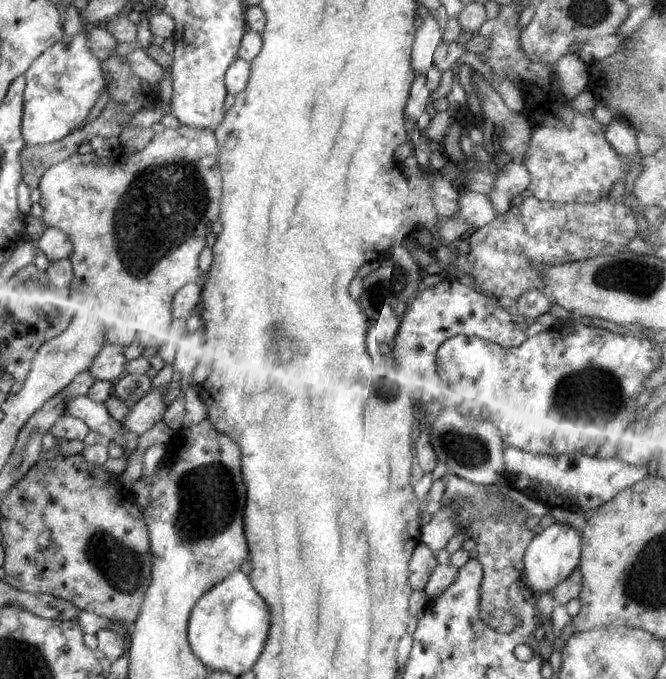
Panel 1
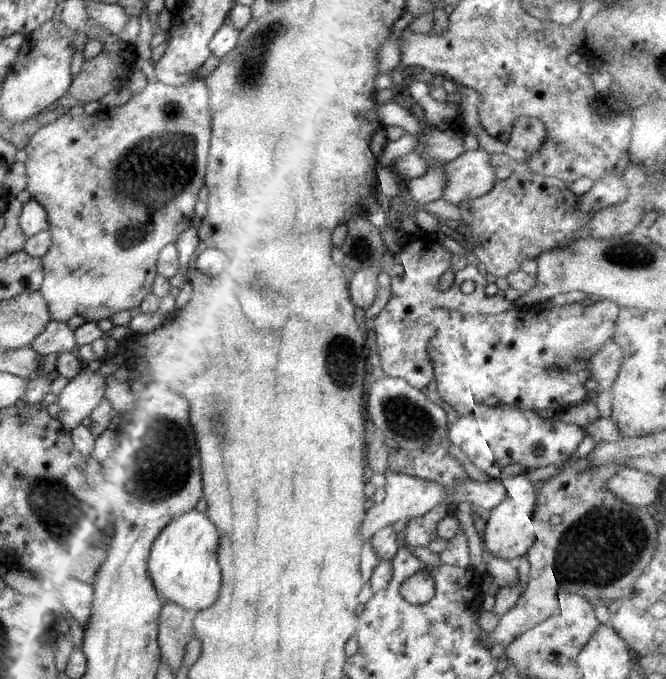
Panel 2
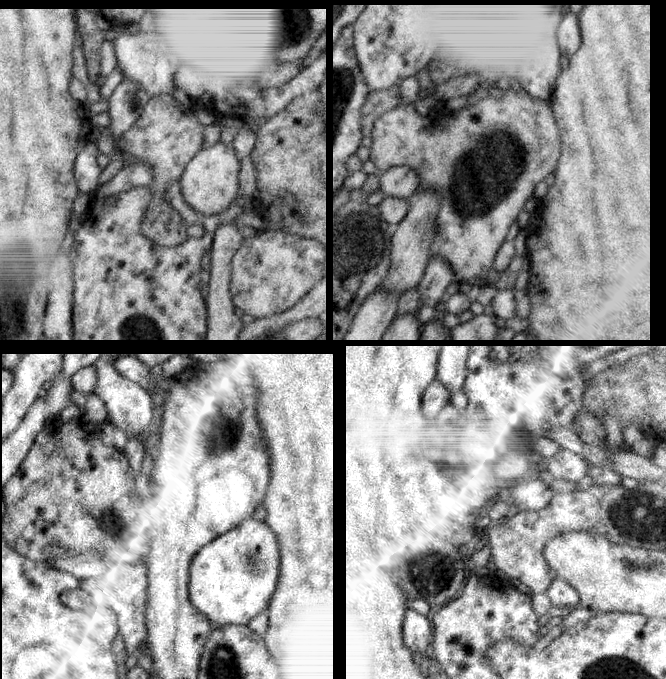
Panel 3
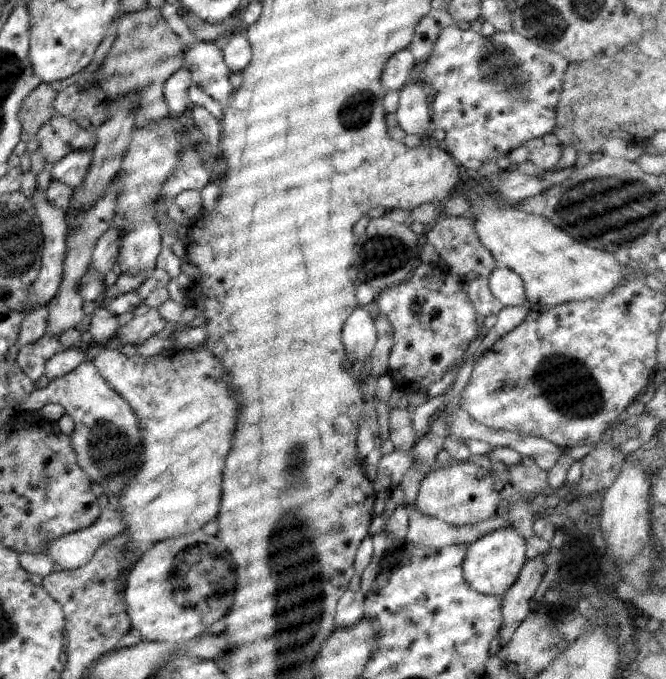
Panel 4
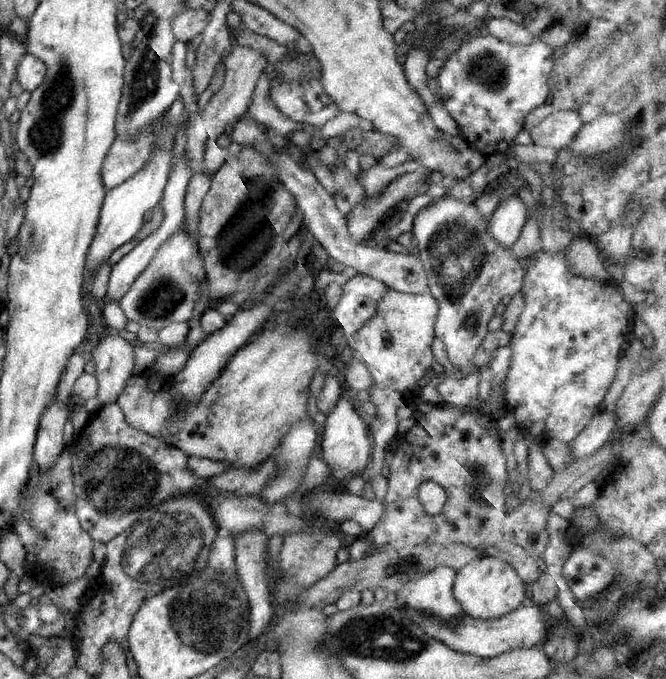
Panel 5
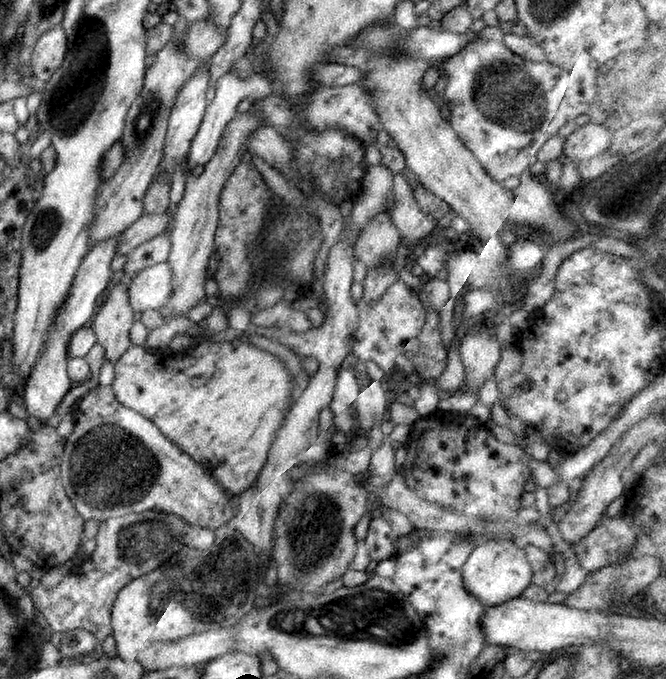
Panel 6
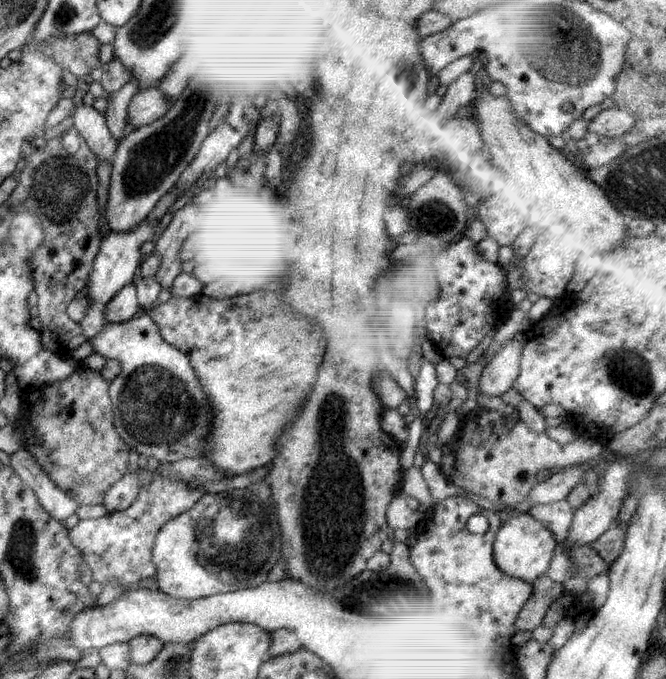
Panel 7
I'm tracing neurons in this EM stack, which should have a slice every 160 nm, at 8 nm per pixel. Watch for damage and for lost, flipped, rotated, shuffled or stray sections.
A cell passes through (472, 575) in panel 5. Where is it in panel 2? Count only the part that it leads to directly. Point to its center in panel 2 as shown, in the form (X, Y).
(514, 524)

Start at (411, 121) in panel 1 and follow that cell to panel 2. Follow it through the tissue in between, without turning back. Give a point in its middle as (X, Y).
(519, 65)

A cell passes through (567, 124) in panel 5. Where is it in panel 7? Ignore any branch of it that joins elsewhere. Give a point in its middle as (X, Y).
(613, 123)

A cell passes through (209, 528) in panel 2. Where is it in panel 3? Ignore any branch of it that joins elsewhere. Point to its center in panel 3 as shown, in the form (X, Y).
(231, 579)

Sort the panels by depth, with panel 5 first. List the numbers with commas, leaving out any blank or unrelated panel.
5, 6, 7, 4, 3, 1, 2

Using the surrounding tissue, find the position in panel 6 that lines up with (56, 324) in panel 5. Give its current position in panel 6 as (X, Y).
(62, 306)

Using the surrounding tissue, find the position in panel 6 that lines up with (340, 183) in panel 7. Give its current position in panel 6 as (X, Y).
(280, 232)

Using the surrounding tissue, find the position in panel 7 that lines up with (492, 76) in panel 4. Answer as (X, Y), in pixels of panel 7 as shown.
(543, 43)

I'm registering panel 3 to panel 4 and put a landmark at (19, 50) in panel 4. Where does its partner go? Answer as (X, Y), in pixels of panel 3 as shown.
(354, 53)

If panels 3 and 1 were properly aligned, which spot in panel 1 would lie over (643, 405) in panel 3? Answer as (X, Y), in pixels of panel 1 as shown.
(612, 112)

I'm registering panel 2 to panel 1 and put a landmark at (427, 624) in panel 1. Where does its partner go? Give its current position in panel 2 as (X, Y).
(381, 603)

